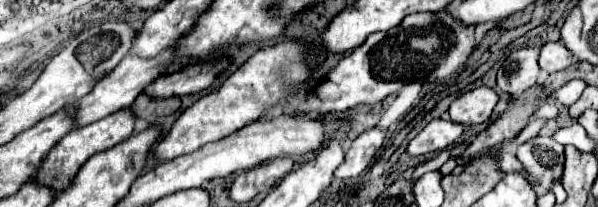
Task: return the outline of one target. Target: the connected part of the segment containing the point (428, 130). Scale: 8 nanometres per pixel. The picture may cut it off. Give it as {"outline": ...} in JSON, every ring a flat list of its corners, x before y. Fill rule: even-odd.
{"outline":[[434,119,430,121,410,143,408,155,424,155,424,153,440,153,446,147,454,145,464,135,464,127,452,121]]}

